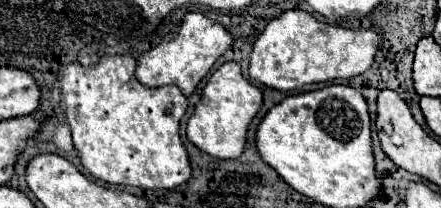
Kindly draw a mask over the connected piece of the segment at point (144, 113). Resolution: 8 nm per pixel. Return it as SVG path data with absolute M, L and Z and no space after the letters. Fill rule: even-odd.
M103 56L95 66L85 68L79 62L61 64L55 74L65 102L65 116L71 126L75 150L85 170L101 182L139 186L139 188L175 188L189 180L191 164L179 138L179 120L187 110L187 98L175 86L147 88L135 80L135 60L131 56Z

